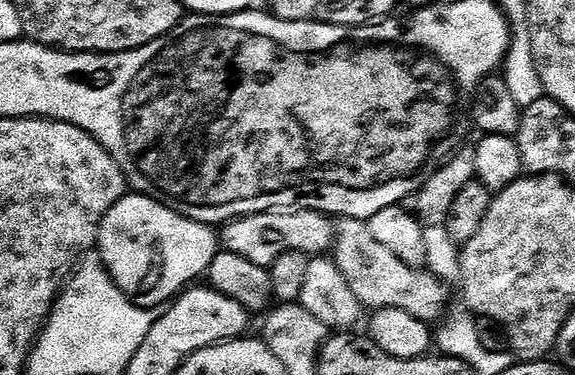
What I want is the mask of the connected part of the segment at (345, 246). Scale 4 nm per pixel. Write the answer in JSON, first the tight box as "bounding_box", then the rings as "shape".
{"bounding_box":[333,218,448,322],"shape":[[[343,218],[335,224],[333,259],[341,274],[345,274],[345,282],[349,282],[353,294],[357,294],[363,303],[364,309],[406,310],[408,314],[413,314],[413,318],[428,322],[442,321],[448,311],[448,285],[438,280],[431,271],[405,266],[405,262],[401,262],[401,258],[397,258],[389,246],[373,238],[373,230],[369,230],[365,220]]]}

